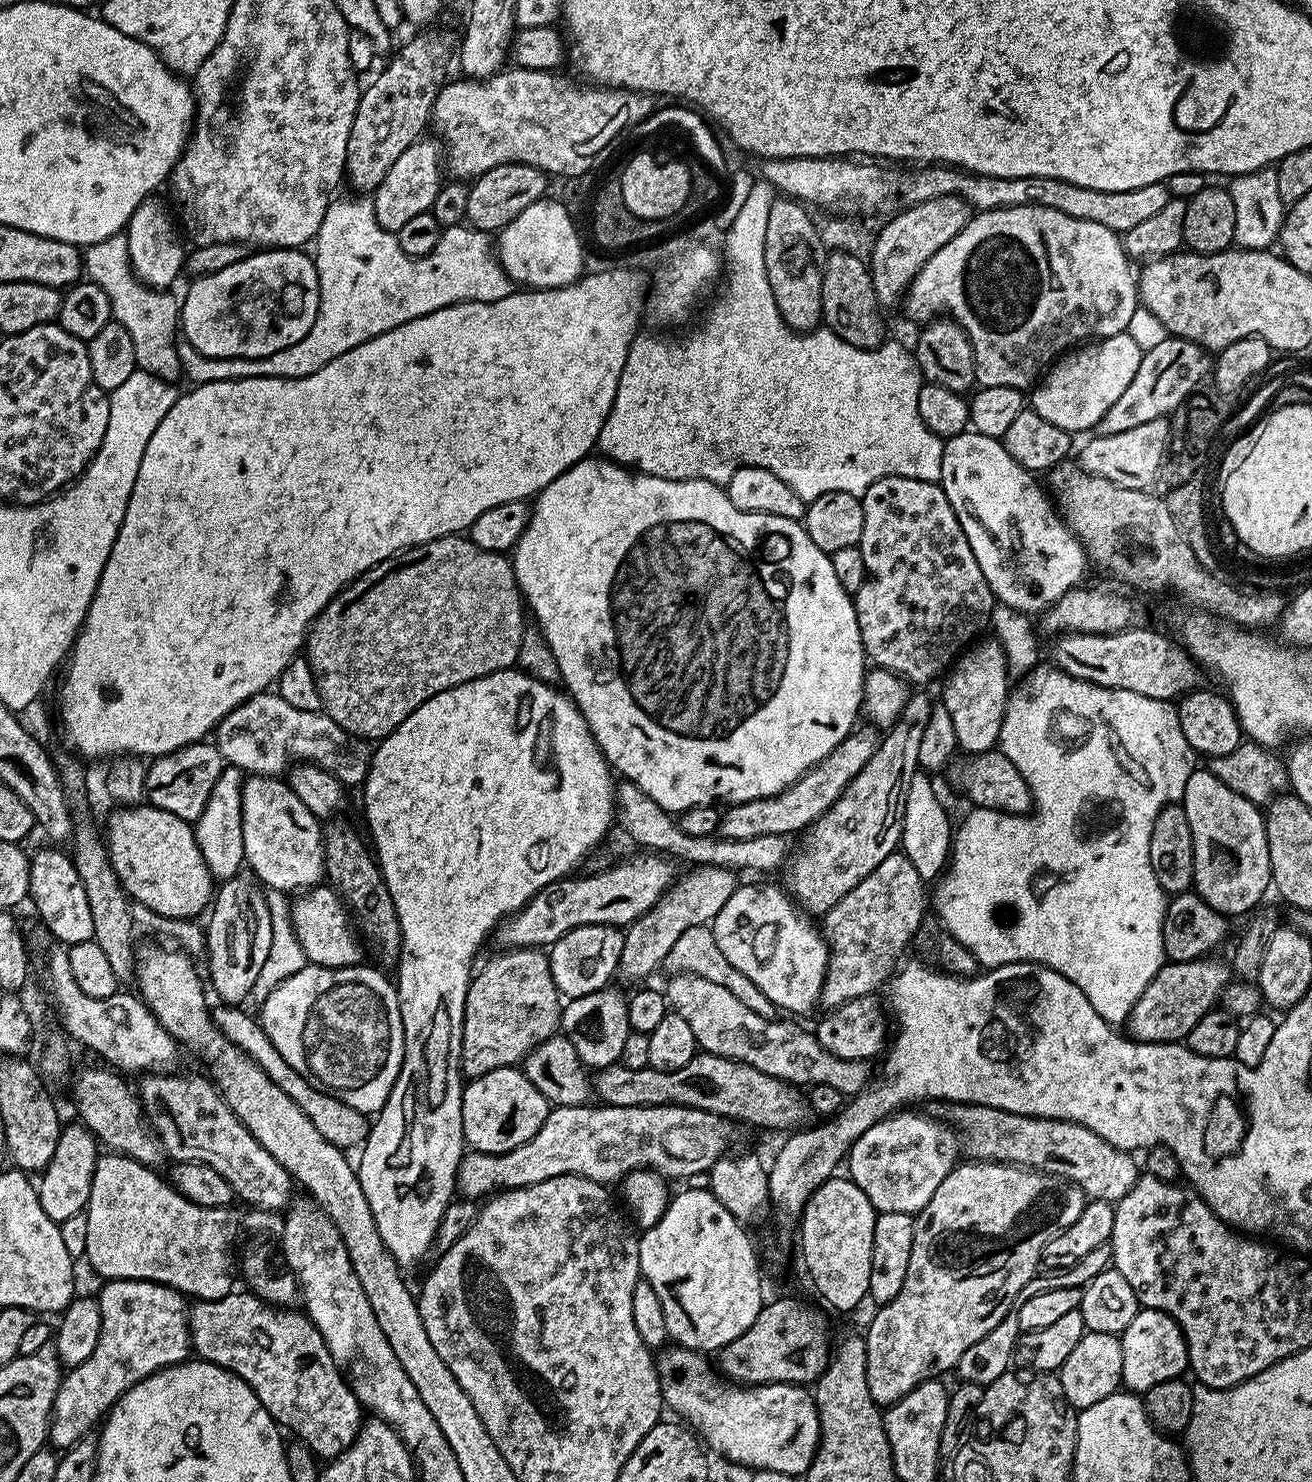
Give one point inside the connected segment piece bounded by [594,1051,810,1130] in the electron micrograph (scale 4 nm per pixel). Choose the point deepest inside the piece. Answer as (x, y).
(735, 1090)

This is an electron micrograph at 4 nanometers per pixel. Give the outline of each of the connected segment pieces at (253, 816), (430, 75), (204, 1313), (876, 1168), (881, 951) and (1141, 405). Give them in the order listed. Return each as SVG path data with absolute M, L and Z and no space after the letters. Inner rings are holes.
M253 775L245 779L242 786L242 842L247 867L252 867L251 875L265 889L277 888L285 894L296 894L317 887L325 879L321 821L302 806L302 798L298 798L283 779Z
M424 30L413 38L409 44L404 44L400 49L395 49L396 57L381 70L376 76L376 81L372 85L365 87L360 93L358 110L354 114L354 122L350 126L350 138L348 139L348 149L346 150L346 162L344 170L347 183L352 183L357 193L372 194L386 178L386 170L398 162L402 150L406 150L410 145L425 135L424 127L429 127L432 118L432 107L438 98L440 89L446 83L444 75L448 72L448 59L453 59L454 44L451 44L440 32L430 32Z
M233 1290L228 1296L218 1298L214 1301L208 1300L196 1300L195 1303L189 1307L188 1310L188 1333L192 1335L192 1348L194 1349L195 1355L201 1360L208 1360L212 1364L222 1366L226 1370L230 1370L238 1378L242 1378L250 1386L250 1390L254 1390L254 1394L258 1394L258 1402L262 1402L262 1406L266 1406L266 1410L273 1418L276 1419L277 1425L281 1429L293 1432L297 1441L307 1444L308 1448L319 1458L321 1461L327 1462L335 1458L338 1454L342 1454L347 1448L352 1445L356 1440L357 1434L360 1433L360 1425L362 1423L362 1405L353 1389L348 1388L346 1381L340 1377L341 1369L338 1367L335 1358L330 1354L330 1350L326 1346L326 1342L322 1338L322 1334L318 1329L312 1325L311 1320L308 1319L307 1315L303 1311L289 1310L284 1306L273 1306L267 1304L265 1300L260 1299L255 1292L251 1290Z
M900 1110L879 1120L862 1138L854 1142L852 1149L846 1157L847 1175L870 1198L870 1202L876 1208L877 1213L881 1212L907 1212L915 1214L921 1212L934 1198L934 1190L942 1186L942 1178L946 1178L958 1163L958 1136L947 1123L933 1118L931 1115L915 1116L915 1111Z
M897 850L888 855L881 865L876 866L841 902L827 912L822 918L822 934L829 949L827 970L820 988L819 1003L823 1009L831 1010L854 997L871 995L889 979L898 956L923 927L926 910L924 888L926 882L916 872L914 865Z
M1165 338L1154 349L1143 353L1141 365L1130 386L1097 422L1095 435L1122 434L1122 430L1134 430L1134 426L1142 426L1142 422L1171 417L1171 412L1195 390L1196 383L1209 371L1210 364L1204 361L1204 356L1205 349L1199 344L1179 338Z

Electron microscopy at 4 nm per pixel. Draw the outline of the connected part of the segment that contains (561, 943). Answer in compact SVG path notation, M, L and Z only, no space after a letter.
M615 924L578 926L570 934L562 934L547 949L550 974L561 997L573 1000L609 987L611 980L608 979L615 977L620 967L623 945L624 932Z

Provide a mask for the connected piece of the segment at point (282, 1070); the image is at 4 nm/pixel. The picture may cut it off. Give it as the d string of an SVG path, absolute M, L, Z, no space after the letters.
M240 1006L219 1007L211 1009L212 1021L216 1023L216 1027L226 1034L226 1038L230 1038L230 1042L234 1042L234 1046L238 1046L238 1050L245 1052L255 1064L262 1066L262 1070L266 1070L266 1078L270 1078L276 1086L281 1087L290 1098L294 1099L295 1104L310 1118L314 1123L314 1128L328 1142L341 1150L349 1150L348 1148L352 1146L358 1148L363 1145L368 1139L370 1127L365 1113L354 1110L353 1107L326 1094L302 1078L298 1070L294 1070L294 1066L290 1066L290 1062L286 1062L286 1058L282 1058L282 1054L274 1050L272 1039L266 1034L266 1030L262 1030L259 1019L253 1013L251 1016L250 1013L243 1012L244 1008Z

